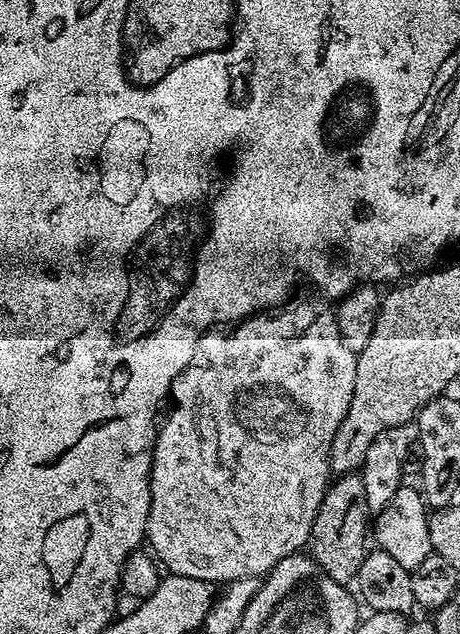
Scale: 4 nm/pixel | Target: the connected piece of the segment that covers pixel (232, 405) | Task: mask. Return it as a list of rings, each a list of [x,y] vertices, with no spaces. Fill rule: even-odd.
[[[295,302],[272,312],[243,318],[228,328],[206,330],[195,344],[191,364],[187,364],[187,368],[183,368],[183,372],[179,372],[179,376],[175,376],[171,384],[168,396],[169,411],[166,412],[165,419],[164,414],[160,419],[157,443],[153,446],[153,467],[149,473],[151,504],[145,525],[148,549],[170,574],[191,576],[195,580],[214,584],[228,584],[244,578],[261,578],[273,570],[279,560],[298,553],[308,543],[313,521],[319,512],[319,504],[331,481],[331,440],[335,440],[335,432],[339,432],[343,416],[347,416],[351,392],[355,392],[357,355],[351,352],[351,348],[347,348],[347,344],[343,344],[332,309],[324,310],[321,306]]]

